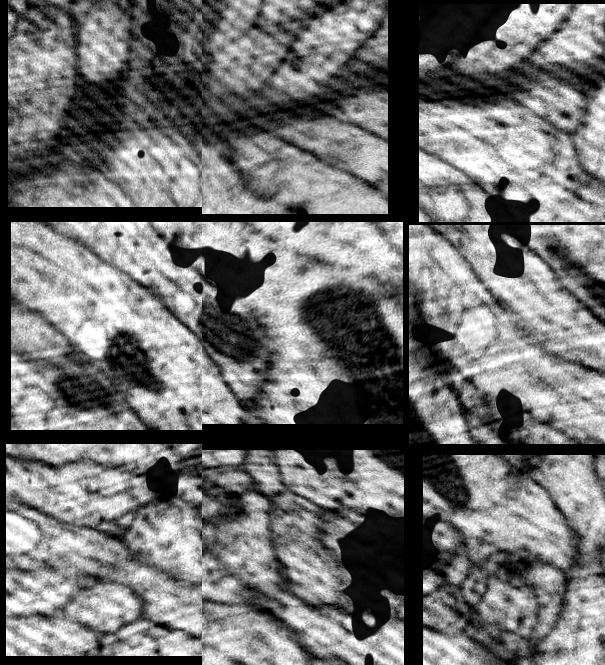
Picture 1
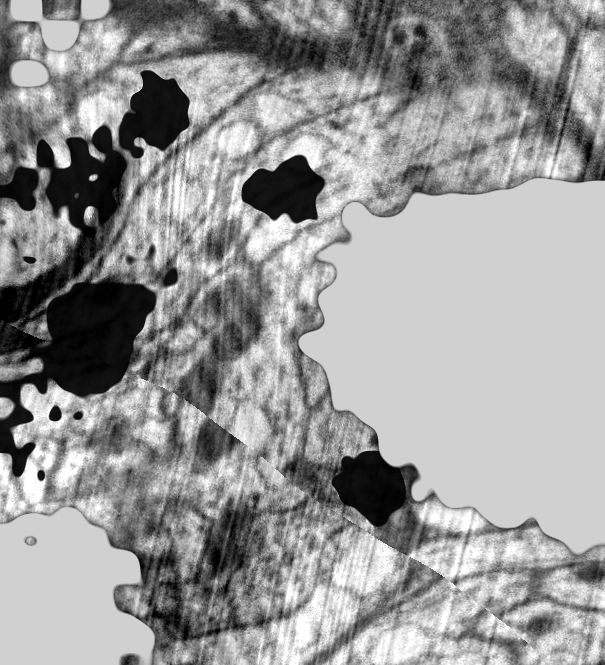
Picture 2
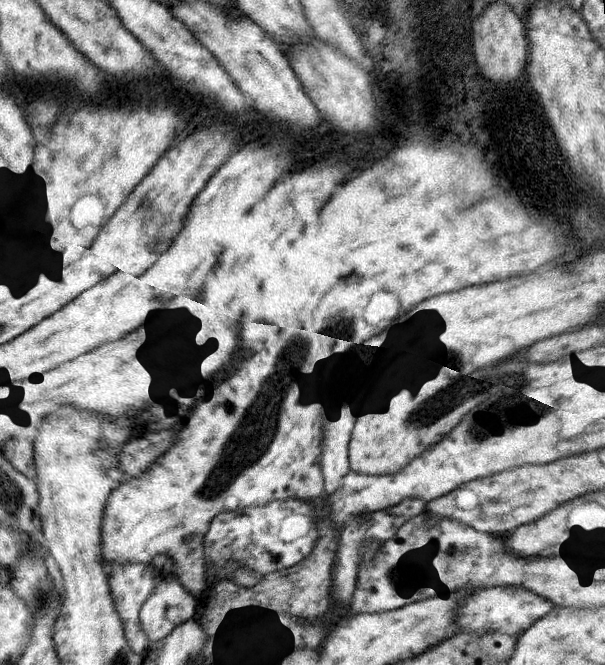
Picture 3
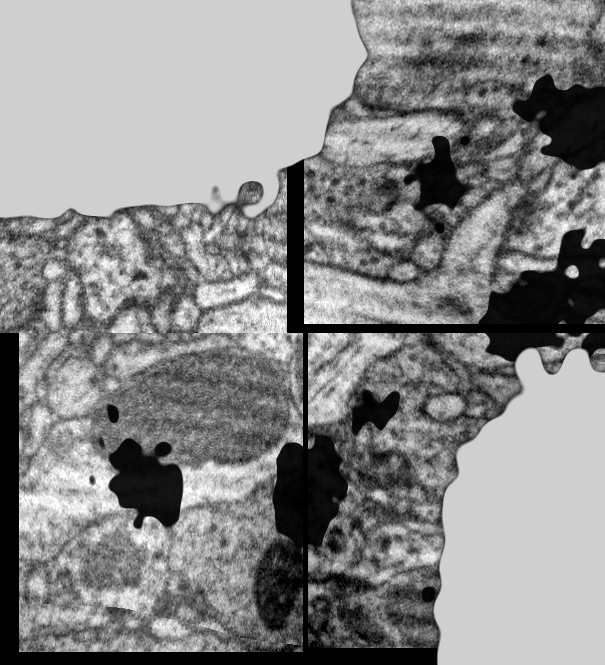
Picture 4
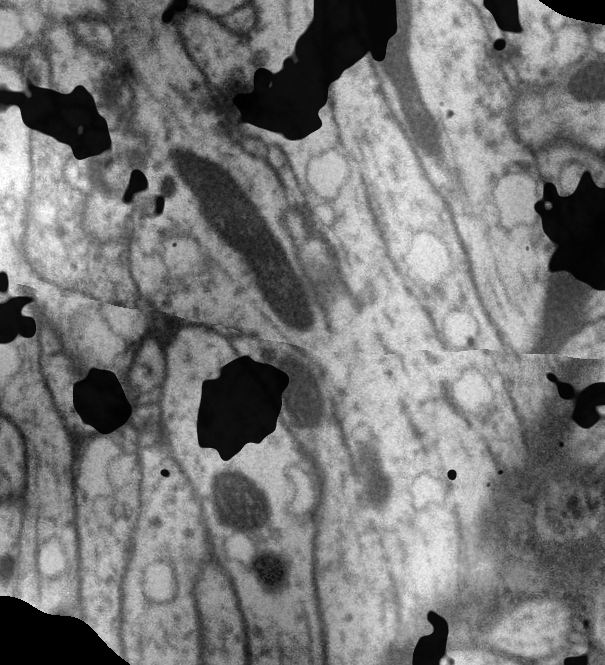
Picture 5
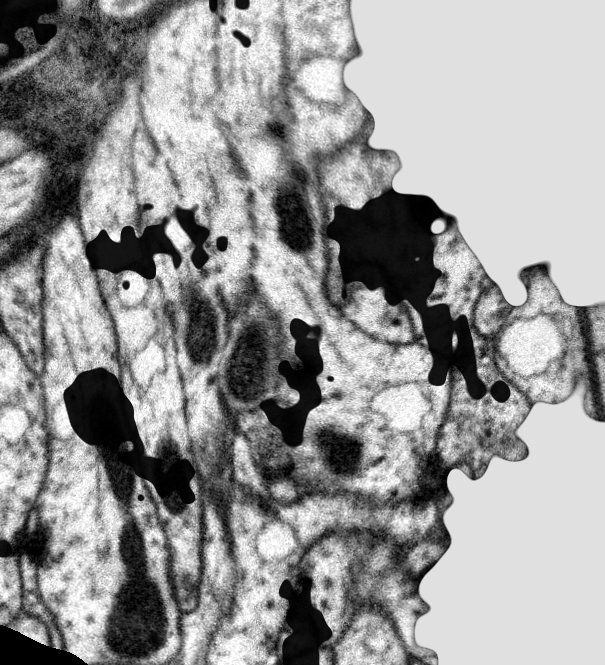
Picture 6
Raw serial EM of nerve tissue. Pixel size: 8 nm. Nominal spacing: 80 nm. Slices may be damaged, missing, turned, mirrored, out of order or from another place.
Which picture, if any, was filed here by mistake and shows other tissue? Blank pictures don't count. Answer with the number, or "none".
4

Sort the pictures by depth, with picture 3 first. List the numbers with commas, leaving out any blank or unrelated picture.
3, 1, 5, 2, 6

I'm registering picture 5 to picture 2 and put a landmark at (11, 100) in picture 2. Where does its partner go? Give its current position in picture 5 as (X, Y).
(550, 116)

